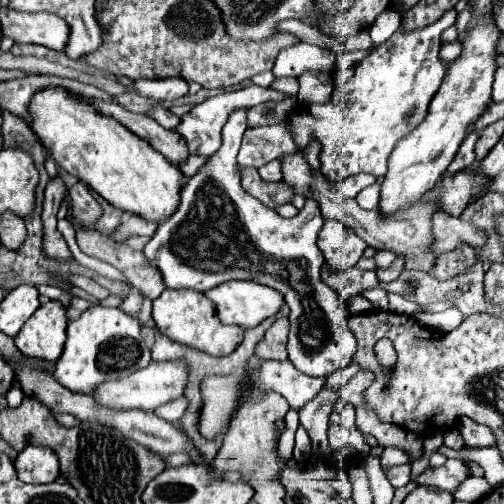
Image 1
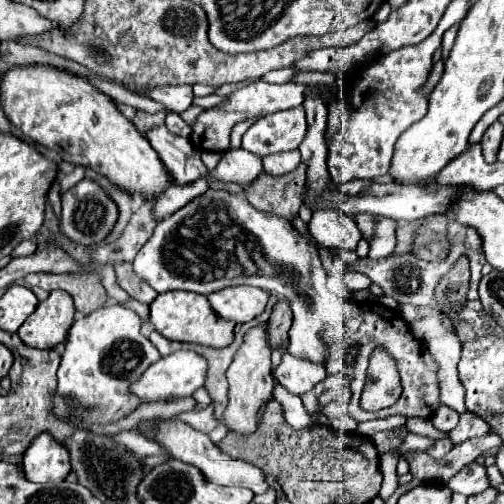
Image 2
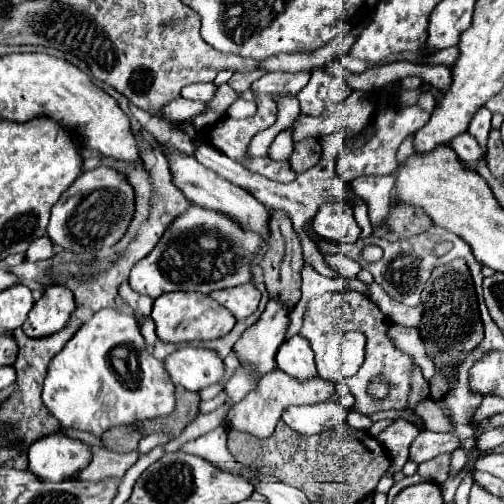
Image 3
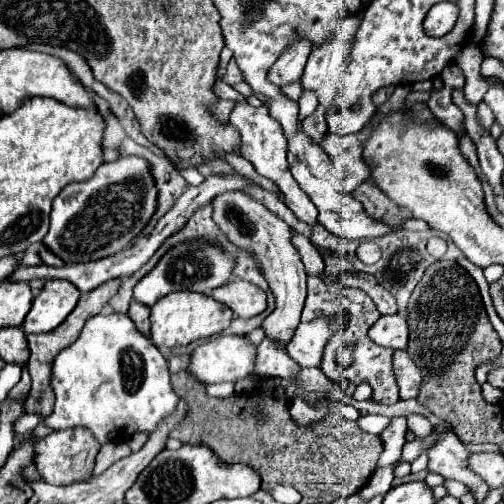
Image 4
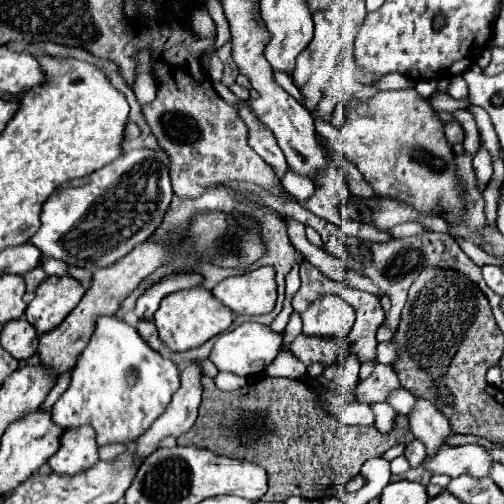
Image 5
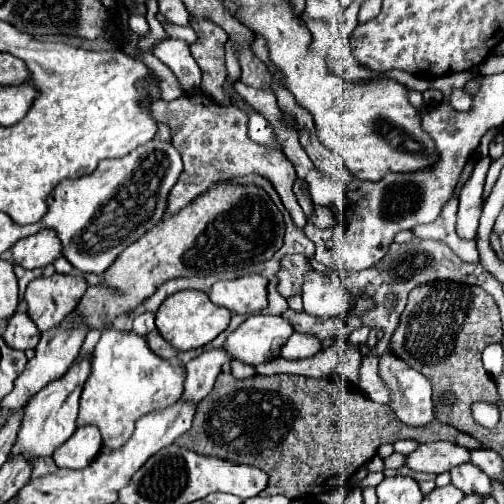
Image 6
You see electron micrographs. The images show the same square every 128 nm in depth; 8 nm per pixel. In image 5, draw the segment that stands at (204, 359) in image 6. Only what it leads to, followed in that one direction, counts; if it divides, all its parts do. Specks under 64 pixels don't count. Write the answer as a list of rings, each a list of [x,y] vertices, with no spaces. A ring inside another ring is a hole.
[[[188,362],[184,368],[184,374],[180,374],[182,386],[180,390],[172,396],[172,402],[168,404],[166,412],[156,418],[156,422],[140,436],[140,446],[138,454],[142,458],[150,456],[156,448],[160,438],[164,436],[180,436],[188,432],[198,416],[200,400],[202,400],[202,366],[198,362]]]

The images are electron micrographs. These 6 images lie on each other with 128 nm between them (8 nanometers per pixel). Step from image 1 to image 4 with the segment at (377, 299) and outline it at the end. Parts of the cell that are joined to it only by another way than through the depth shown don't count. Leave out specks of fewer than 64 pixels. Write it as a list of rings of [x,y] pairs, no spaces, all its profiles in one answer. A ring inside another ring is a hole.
[[[237,103],[230,114],[230,123],[234,124],[240,134],[242,134],[242,156],[254,164],[256,172],[274,180],[278,184],[278,188],[282,190],[282,194],[286,196],[286,206],[304,222],[314,224],[316,222],[316,206],[312,204],[312,200],[308,200],[308,196],[304,192],[300,192],[300,186],[296,184],[296,180],[292,178],[292,174],[288,172],[288,162],[286,162],[286,140],[282,134],[282,128],[276,120],[272,120],[268,116],[266,106],[262,105],[258,108],[251,107],[248,103]]]

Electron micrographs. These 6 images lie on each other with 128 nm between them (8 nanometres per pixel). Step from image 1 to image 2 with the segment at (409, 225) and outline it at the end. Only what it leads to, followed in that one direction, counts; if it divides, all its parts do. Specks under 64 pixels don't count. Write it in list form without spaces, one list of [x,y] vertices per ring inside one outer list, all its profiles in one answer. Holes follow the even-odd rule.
[[[358,214],[356,224],[358,224],[362,236],[366,240],[372,240],[372,236],[374,236],[374,216],[372,214]]]

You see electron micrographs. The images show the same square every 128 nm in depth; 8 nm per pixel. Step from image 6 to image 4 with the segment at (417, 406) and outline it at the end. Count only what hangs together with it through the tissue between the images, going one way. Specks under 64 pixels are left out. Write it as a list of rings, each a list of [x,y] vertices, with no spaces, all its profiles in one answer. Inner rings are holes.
[[[434,430],[436,434],[436,442],[430,446],[430,462],[428,462],[428,470],[434,474],[440,474],[444,478],[452,478],[452,480],[460,480],[466,486],[470,486],[476,498],[476,502],[482,502],[488,486],[486,482],[472,474],[466,468],[466,458],[470,456],[470,452],[462,446],[460,438],[452,432],[452,430]]]

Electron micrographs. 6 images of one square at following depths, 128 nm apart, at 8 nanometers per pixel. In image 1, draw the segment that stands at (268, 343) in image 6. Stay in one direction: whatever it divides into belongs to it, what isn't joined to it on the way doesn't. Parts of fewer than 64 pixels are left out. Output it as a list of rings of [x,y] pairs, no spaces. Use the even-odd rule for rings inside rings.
[[[178,358],[170,362],[152,362],[150,366],[136,370],[134,374],[106,382],[98,386],[94,398],[98,404],[108,408],[124,408],[124,410],[156,410],[162,404],[168,404],[180,396],[184,396],[184,390],[188,386],[188,364]]]

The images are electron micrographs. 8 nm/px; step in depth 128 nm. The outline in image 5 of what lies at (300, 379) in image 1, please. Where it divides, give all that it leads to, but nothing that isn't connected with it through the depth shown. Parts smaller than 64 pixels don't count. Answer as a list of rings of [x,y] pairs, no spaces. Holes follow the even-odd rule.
[[[320,296],[302,314],[304,334],[346,338],[354,324],[354,312],[350,304],[344,304],[340,296]]]

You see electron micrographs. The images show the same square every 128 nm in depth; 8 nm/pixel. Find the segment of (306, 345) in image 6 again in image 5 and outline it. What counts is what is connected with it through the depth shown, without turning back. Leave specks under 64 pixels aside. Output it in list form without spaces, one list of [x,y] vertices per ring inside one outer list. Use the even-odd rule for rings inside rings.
[[[292,350],[280,352],[274,362],[264,370],[266,376],[286,376],[286,378],[304,378],[306,376],[306,366]]]

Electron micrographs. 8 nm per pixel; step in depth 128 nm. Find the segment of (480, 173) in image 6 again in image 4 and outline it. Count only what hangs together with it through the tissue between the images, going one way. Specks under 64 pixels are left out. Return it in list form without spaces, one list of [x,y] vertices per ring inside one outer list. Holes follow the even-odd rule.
[[[484,102],[478,104],[478,122],[480,122],[480,128],[484,128],[484,130],[490,130],[492,124],[494,124],[492,110]]]

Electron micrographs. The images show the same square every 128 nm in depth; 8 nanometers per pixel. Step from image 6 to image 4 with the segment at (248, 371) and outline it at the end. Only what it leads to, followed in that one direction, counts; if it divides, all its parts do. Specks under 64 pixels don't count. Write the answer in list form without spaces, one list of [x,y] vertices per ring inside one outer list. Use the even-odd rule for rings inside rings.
[[[220,382],[220,384],[210,384],[208,394],[214,398],[226,398],[234,394],[234,382]]]

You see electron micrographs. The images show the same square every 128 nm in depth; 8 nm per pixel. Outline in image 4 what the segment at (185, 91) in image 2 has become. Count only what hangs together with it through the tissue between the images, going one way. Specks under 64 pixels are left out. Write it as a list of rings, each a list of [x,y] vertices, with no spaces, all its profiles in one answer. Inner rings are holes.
[[[218,82],[216,86],[214,86],[214,92],[216,92],[216,96],[218,98],[226,98],[226,100],[236,100],[236,102],[244,102],[244,98],[242,98],[242,94],[238,94],[232,86],[228,86],[226,82]]]

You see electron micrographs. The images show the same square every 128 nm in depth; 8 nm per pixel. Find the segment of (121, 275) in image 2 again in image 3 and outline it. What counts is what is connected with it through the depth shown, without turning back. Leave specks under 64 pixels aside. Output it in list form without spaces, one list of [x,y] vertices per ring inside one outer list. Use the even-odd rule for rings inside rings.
[[[122,284],[122,286],[120,286],[120,296],[122,296],[122,300],[128,304],[128,308],[134,312],[136,318],[148,318],[148,316],[150,316],[150,312],[152,312],[152,302],[154,302],[152,298],[134,292],[128,284]]]

